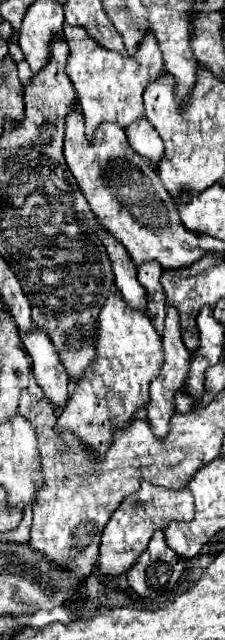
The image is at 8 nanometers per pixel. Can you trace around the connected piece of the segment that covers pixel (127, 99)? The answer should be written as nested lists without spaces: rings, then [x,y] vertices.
[[[64,23],[64,37],[70,47],[66,73],[74,89],[78,91],[78,103],[86,117],[88,137],[92,137],[94,129],[102,121],[114,121],[124,129],[130,123],[138,121],[138,117],[144,113],[144,103],[142,103],[144,85],[148,85],[152,79],[156,79],[162,73],[162,53],[152,33],[148,31],[146,37],[142,37],[132,57],[104,49],[102,45],[96,45],[96,41],[88,37],[88,31],[76,25]]]

